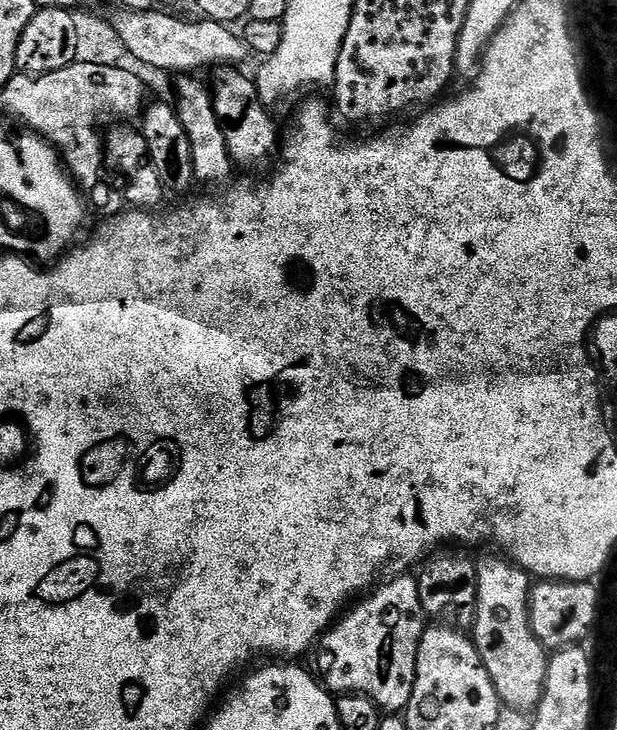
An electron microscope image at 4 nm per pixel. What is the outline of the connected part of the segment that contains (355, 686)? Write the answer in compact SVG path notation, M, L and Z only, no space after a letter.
M412 575L396 576L385 584L377 583L370 594L357 599L320 637L314 653L316 652L318 663L328 664L324 668L322 683L329 692L369 696L376 703L377 709L384 714L400 714L407 709L410 694L414 690L418 646L426 627L426 617L420 605L416 581L417 577Z

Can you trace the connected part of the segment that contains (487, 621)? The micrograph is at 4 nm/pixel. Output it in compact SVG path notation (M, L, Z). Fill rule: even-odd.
M495 555L476 560L476 621L472 623L470 639L494 682L501 705L524 712L527 708L535 709L540 700L550 656L534 638L528 621L528 594L533 577L503 555Z

